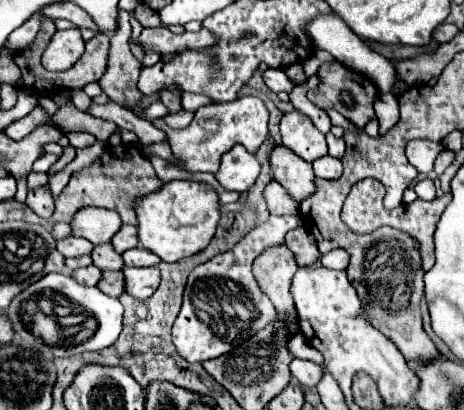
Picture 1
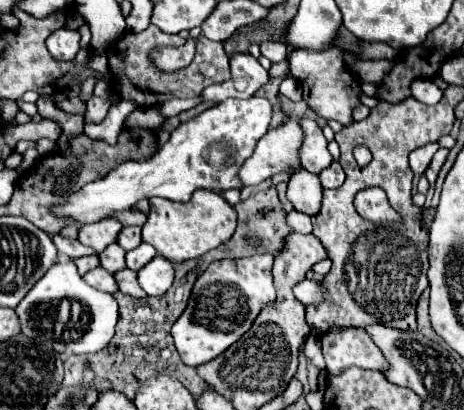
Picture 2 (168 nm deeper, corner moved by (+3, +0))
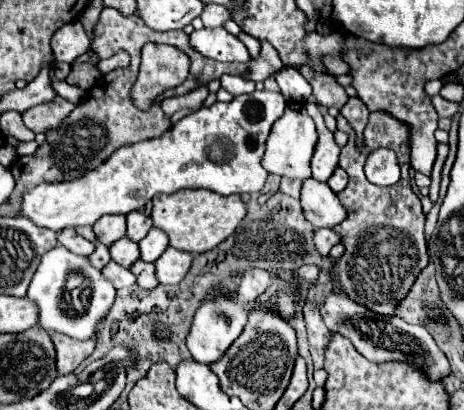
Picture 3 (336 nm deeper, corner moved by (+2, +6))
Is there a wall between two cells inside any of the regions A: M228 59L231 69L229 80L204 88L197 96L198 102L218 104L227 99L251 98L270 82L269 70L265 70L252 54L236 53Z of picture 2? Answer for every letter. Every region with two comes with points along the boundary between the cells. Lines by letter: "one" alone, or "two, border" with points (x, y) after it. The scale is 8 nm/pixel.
A: one

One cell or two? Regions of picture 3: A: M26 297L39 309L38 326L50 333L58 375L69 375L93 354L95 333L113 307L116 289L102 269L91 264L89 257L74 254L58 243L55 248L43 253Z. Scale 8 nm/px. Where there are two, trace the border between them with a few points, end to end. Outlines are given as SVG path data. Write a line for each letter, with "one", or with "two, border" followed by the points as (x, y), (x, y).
A: two, border (50, 333), (57, 331), (80, 339), (94, 335)

